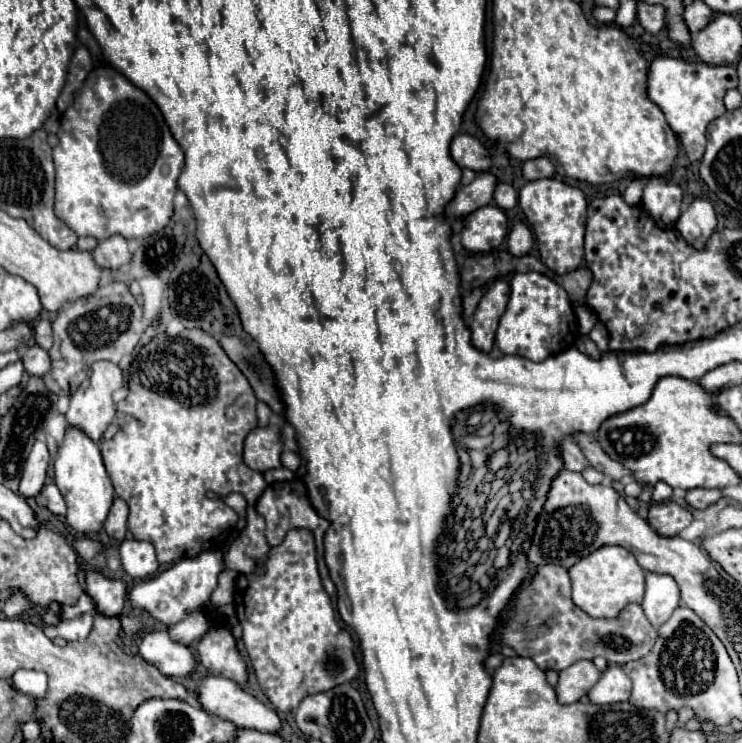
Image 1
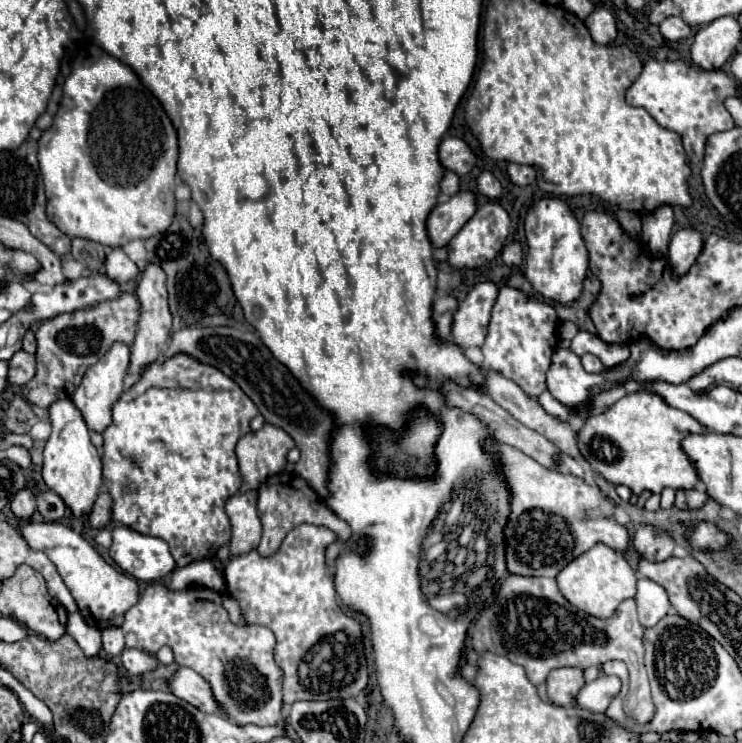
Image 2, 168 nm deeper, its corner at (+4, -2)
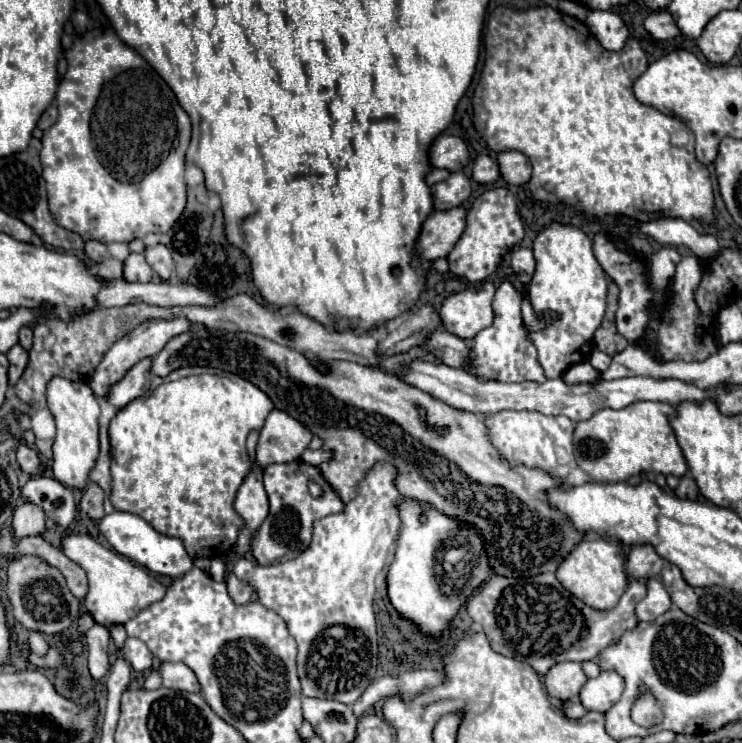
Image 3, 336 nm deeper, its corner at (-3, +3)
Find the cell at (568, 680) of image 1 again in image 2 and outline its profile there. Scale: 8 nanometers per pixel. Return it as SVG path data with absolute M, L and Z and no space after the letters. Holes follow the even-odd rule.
M577 667L553 669L547 677L547 695L555 705L571 705L583 685L585 679L581 669Z

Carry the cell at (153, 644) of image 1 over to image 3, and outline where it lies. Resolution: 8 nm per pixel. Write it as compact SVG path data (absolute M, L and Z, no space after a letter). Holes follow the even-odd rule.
M128 638L126 644L124 644L122 654L136 672L144 672L144 670L152 668L152 654L148 652L148 648L146 648L146 644L142 640Z

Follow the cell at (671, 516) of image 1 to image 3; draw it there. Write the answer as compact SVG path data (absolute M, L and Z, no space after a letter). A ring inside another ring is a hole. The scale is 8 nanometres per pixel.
M634 544L628 554L626 572L628 572L628 578L648 580L652 576L658 576L664 564L666 564L666 560L662 556L658 556L650 544Z

